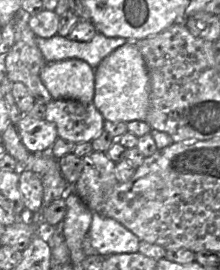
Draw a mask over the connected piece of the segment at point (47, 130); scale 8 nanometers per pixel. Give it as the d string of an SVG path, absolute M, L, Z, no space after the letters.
M23 114L16 128L23 145L31 153L41 153L52 148L58 138L55 125L46 119L36 119Z

